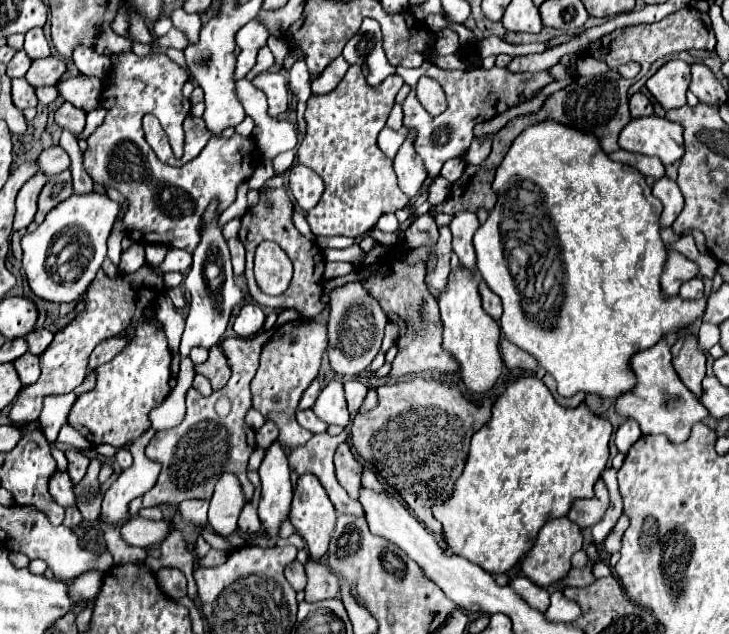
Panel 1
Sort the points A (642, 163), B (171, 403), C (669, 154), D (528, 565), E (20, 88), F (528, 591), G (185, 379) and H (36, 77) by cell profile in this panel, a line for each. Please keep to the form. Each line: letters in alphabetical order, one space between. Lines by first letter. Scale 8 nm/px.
A
B G
C
D
E
F
H

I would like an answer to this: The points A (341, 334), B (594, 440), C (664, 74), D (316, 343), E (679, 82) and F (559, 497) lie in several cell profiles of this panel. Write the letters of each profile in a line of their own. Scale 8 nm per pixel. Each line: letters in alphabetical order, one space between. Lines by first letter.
A
B F
C E
D

